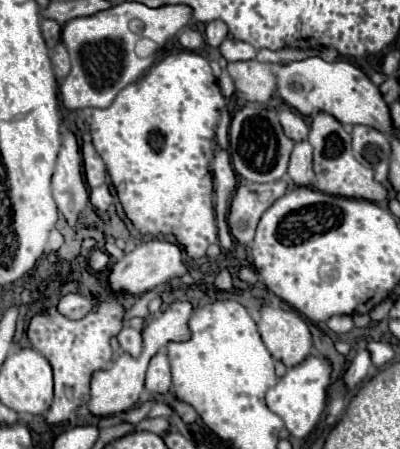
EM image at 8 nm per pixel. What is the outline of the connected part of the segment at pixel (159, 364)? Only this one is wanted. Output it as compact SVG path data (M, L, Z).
M157 352L147 368L145 388L153 394L165 394L171 386L171 368L165 352Z

